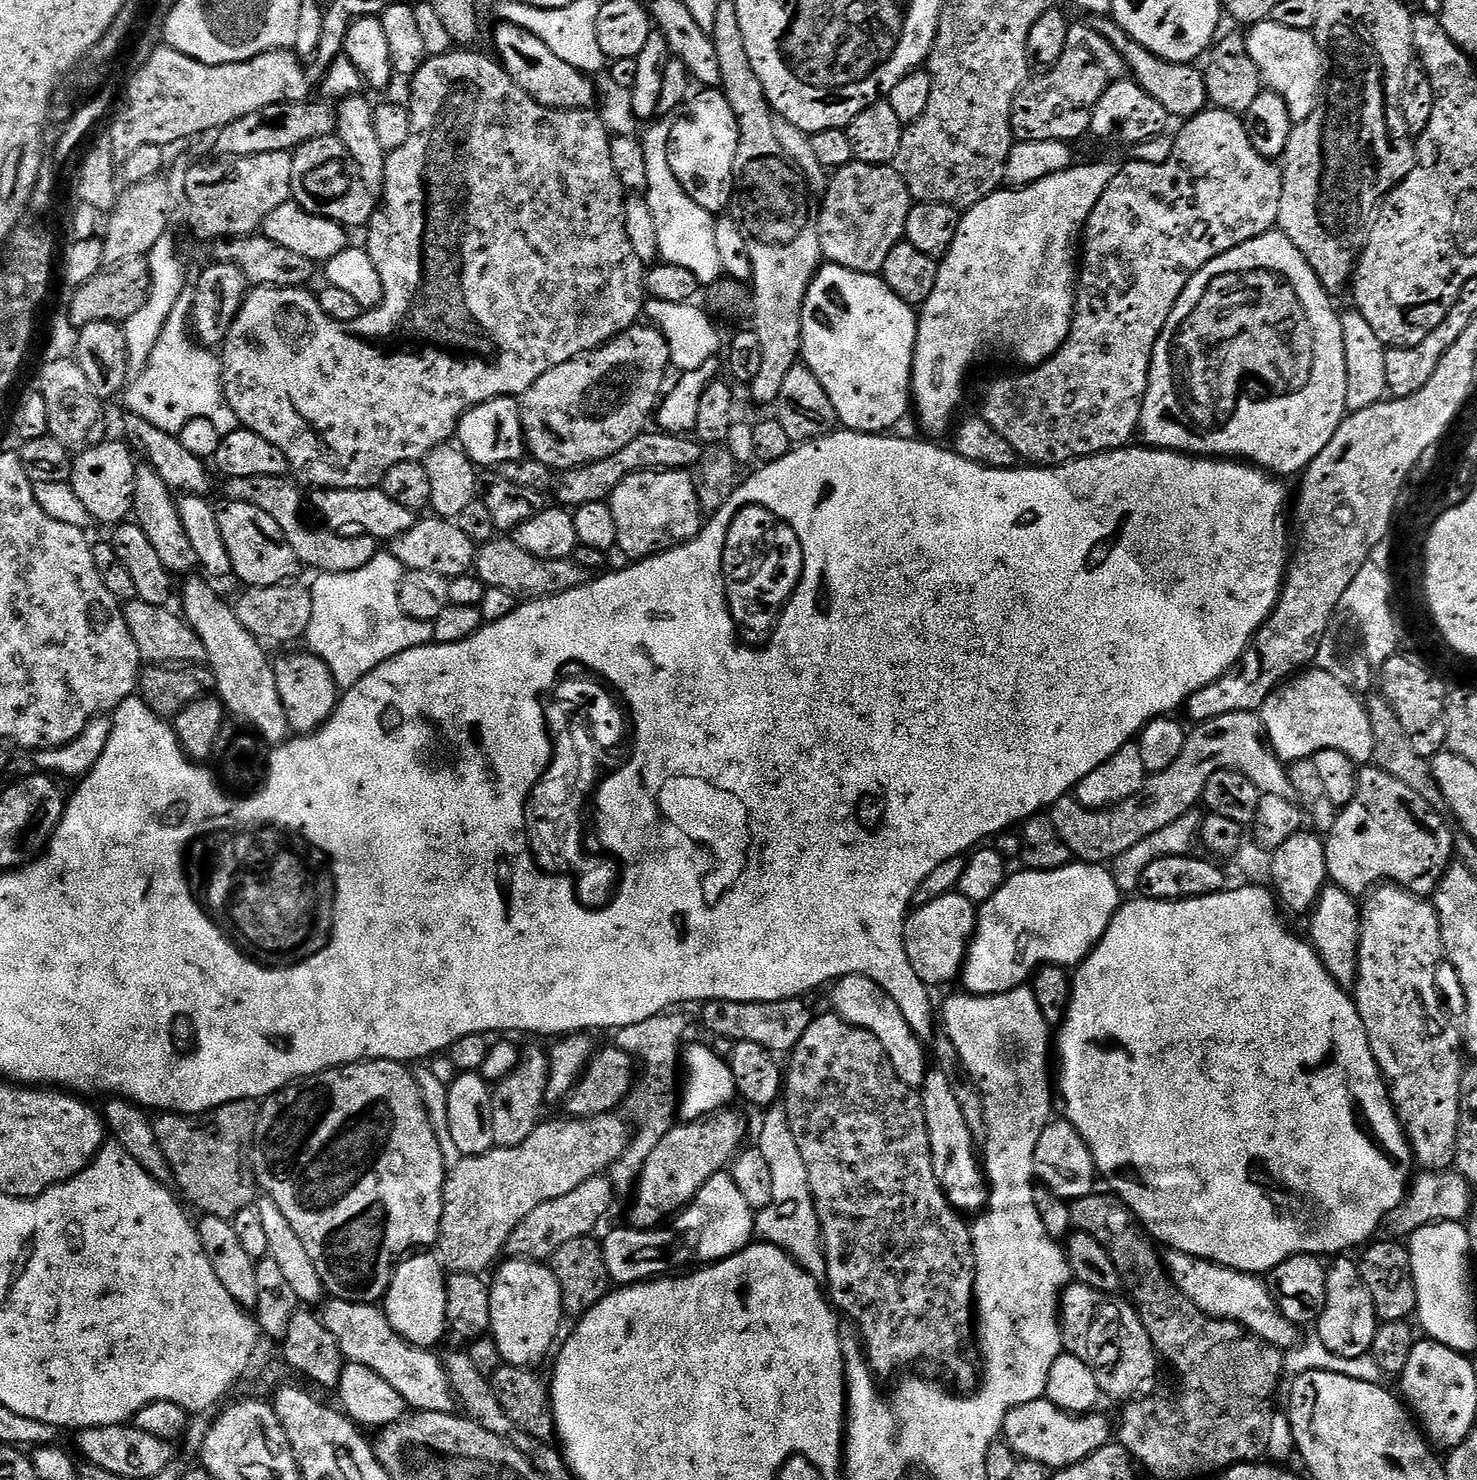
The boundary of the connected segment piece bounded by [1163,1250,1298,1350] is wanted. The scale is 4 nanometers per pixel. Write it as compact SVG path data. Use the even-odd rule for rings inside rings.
M1169 1251L1163 1257L1164 1267L1172 1277L1174 1286L1198 1306L1207 1316L1215 1320L1234 1320L1252 1332L1258 1338L1273 1344L1275 1348L1289 1350L1297 1347L1297 1325L1288 1320L1278 1310L1276 1303L1268 1292L1268 1285L1259 1275L1250 1272L1239 1272L1233 1268L1223 1268L1210 1260L1200 1260L1185 1252Z

